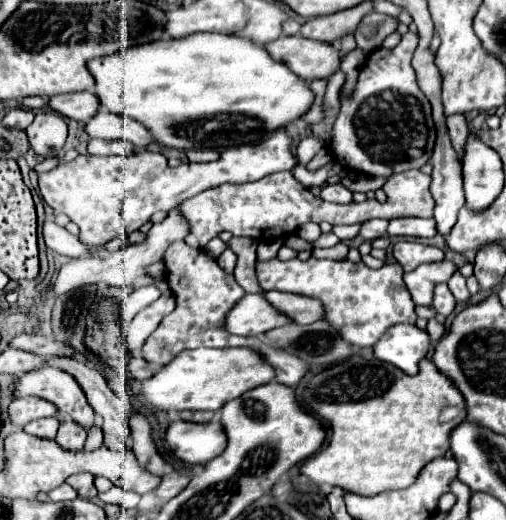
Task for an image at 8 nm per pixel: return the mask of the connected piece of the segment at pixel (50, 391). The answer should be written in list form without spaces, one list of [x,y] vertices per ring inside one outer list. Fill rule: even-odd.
[[[46,366],[38,368],[36,372],[30,372],[28,376],[18,378],[16,382],[16,398],[24,396],[40,396],[52,404],[64,414],[68,414],[74,422],[84,426],[86,430],[94,424],[94,410],[86,400],[84,390],[76,382],[74,376],[68,372]]]

